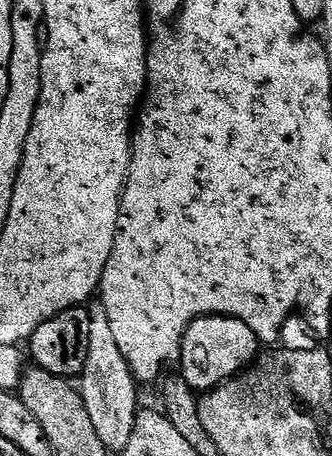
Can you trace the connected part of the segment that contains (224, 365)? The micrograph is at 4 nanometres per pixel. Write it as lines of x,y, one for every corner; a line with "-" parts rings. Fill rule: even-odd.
204,316
189,324
183,337
183,347
179,353
179,362
183,366
181,376
191,390
206,392
243,373
258,359
260,353
261,343
249,324
236,318

